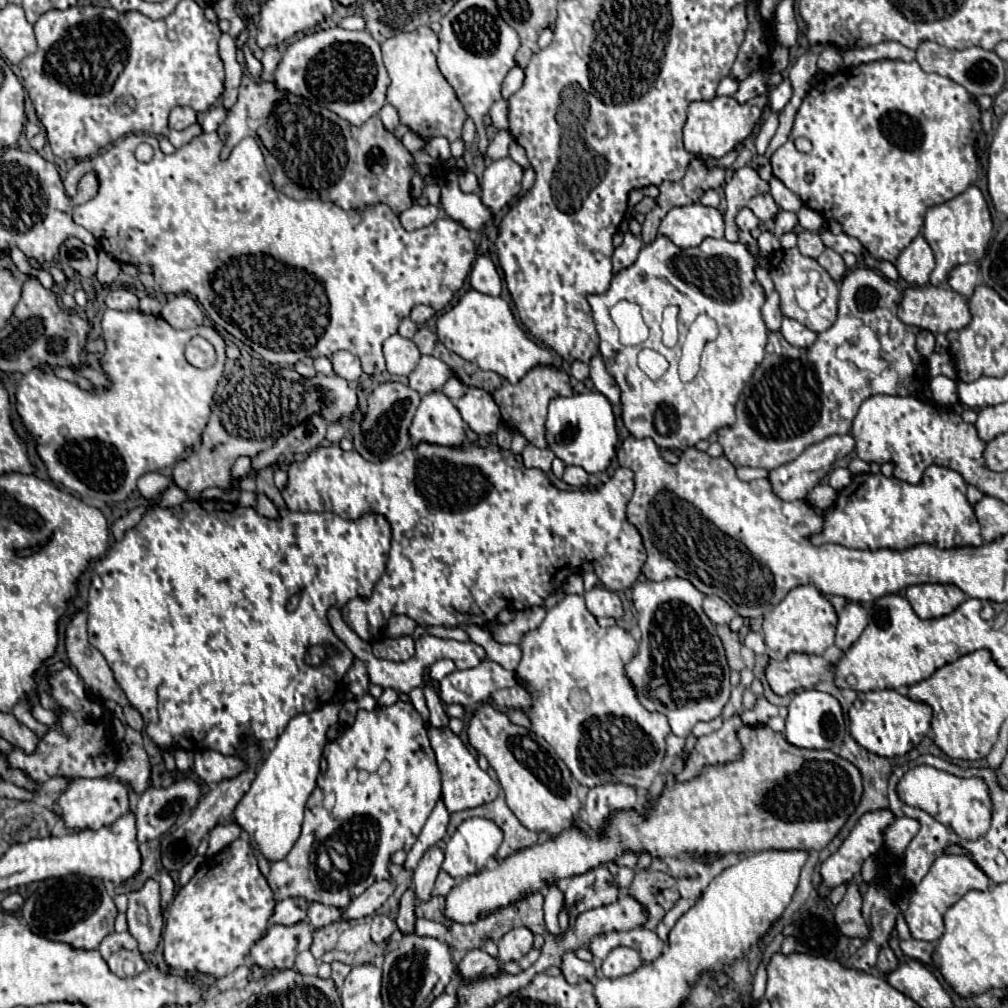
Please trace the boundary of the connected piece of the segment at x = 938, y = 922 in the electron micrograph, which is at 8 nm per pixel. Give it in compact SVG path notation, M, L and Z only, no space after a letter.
M941 855L933 861L929 873L923 877L923 881L915 887L909 907L903 913L907 927L915 939L923 941L937 941L941 933L945 931L943 927L943 915L945 911L955 905L967 891L985 891L989 887L989 879L981 869L967 857L967 855Z

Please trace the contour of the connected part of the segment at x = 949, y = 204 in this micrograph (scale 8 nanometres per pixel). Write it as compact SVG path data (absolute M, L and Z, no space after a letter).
M971 185L965 193L953 197L951 201L945 201L945 203L929 209L929 213L925 217L925 225L923 225L923 237L931 245L931 249L935 253L935 261L937 261L937 265L931 273L931 283L933 285L945 283L945 273L949 273L949 269L953 269L953 265L981 261L981 257L985 255L985 249L989 245L991 231L993 231L993 225L991 225L987 201L985 201L983 193L979 191L979 187L975 187L975 185Z

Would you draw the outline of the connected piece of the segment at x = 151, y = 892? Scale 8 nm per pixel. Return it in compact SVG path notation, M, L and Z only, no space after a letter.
M147 879L141 889L129 893L127 923L129 933L139 943L139 951L141 953L155 951L163 929L159 883L155 879Z

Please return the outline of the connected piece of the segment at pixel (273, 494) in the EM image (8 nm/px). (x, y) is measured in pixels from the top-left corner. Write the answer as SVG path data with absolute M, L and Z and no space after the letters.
M263 469L261 473L257 473L255 481L257 481L257 491L263 493L265 497L269 497L277 509L285 507L285 501L281 497L279 489L273 485L273 471L271 469Z

